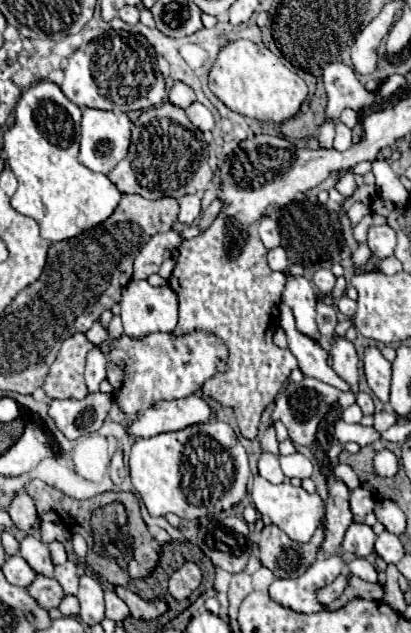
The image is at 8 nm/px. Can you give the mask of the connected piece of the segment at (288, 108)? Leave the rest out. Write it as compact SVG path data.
M240 39L228 43L212 71L210 71L210 91L232 111L258 119L258 121L272 121L284 123L286 119L294 117L300 111L300 105L308 97L306 83L298 77L284 61L276 56L268 47Z

